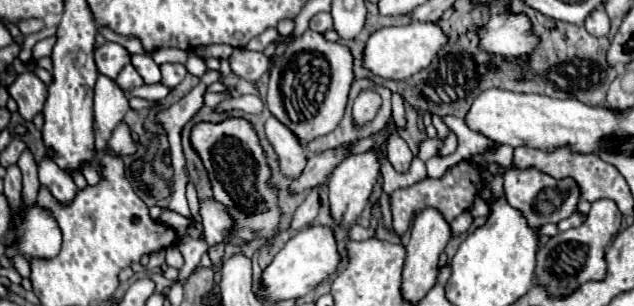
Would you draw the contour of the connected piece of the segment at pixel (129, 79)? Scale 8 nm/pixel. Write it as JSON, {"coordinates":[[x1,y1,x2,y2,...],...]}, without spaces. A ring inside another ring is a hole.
{"coordinates":[[125,65,119,73,119,77,115,79,115,83,121,87,124,92,124,95,128,101,131,100,130,92,135,87,141,87,143,85,143,79,139,77,139,73,135,71,133,65]]}

